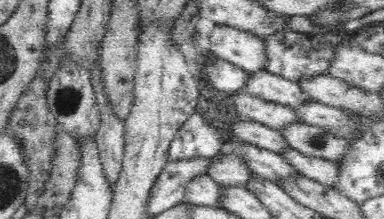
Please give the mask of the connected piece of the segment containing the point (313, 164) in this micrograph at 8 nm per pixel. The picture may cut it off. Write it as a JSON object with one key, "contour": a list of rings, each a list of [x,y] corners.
{"contour":[[[289,148],[280,154],[281,157],[288,160],[296,171],[302,173],[305,177],[311,178],[321,184],[336,187],[339,169],[337,162],[321,157],[308,156],[293,148]]]}

